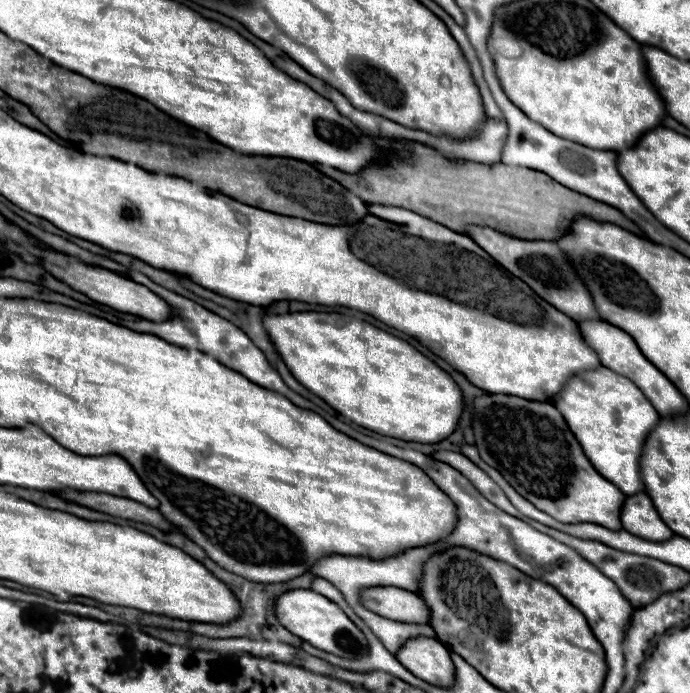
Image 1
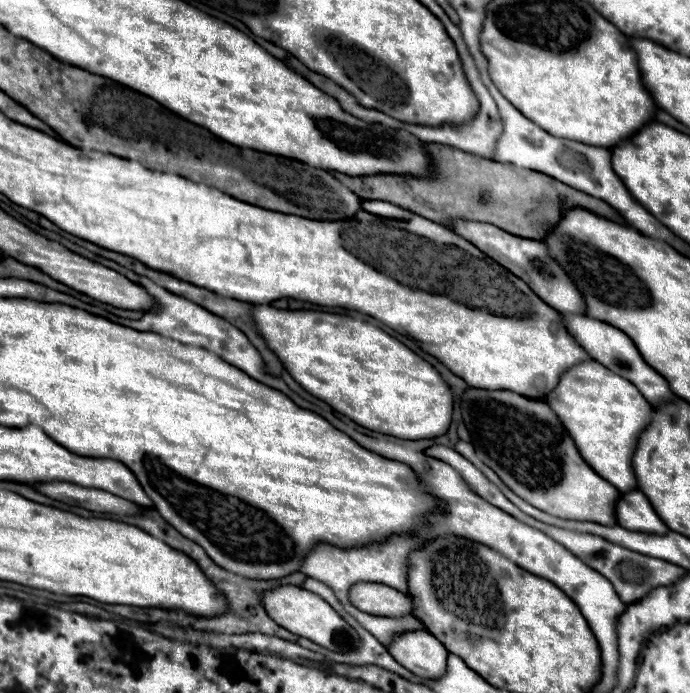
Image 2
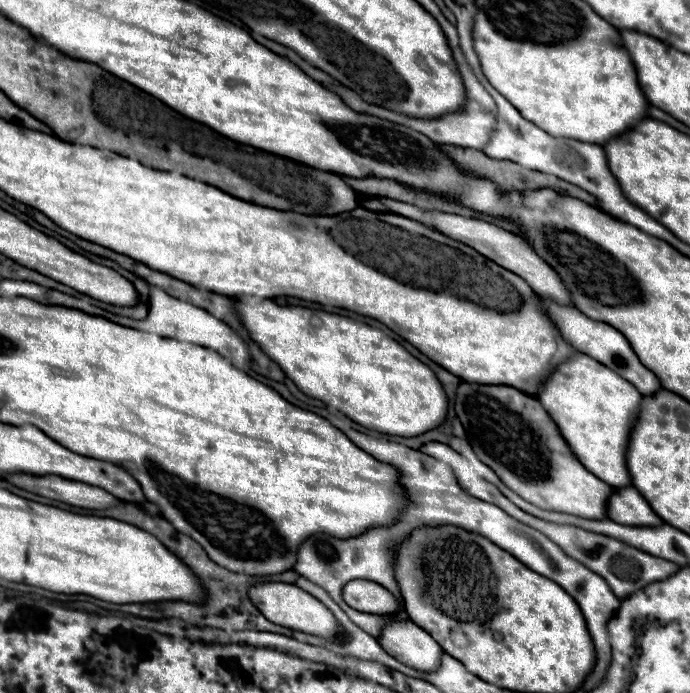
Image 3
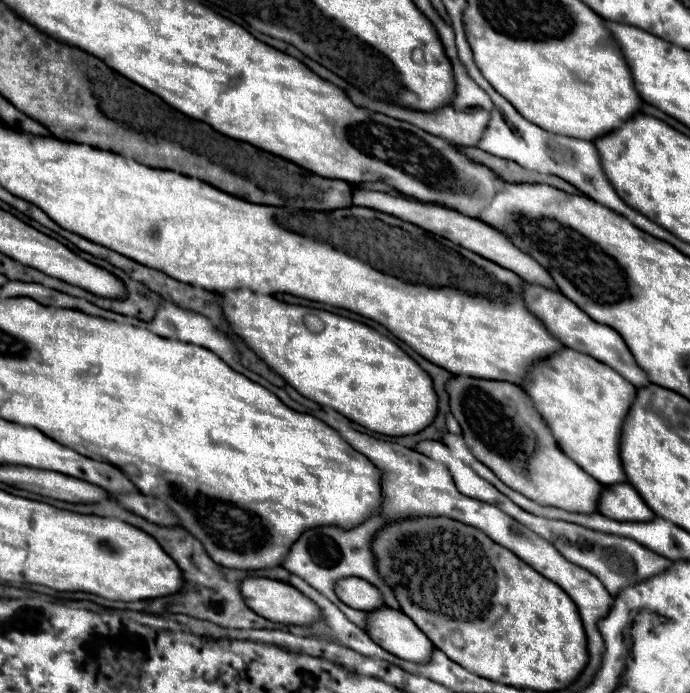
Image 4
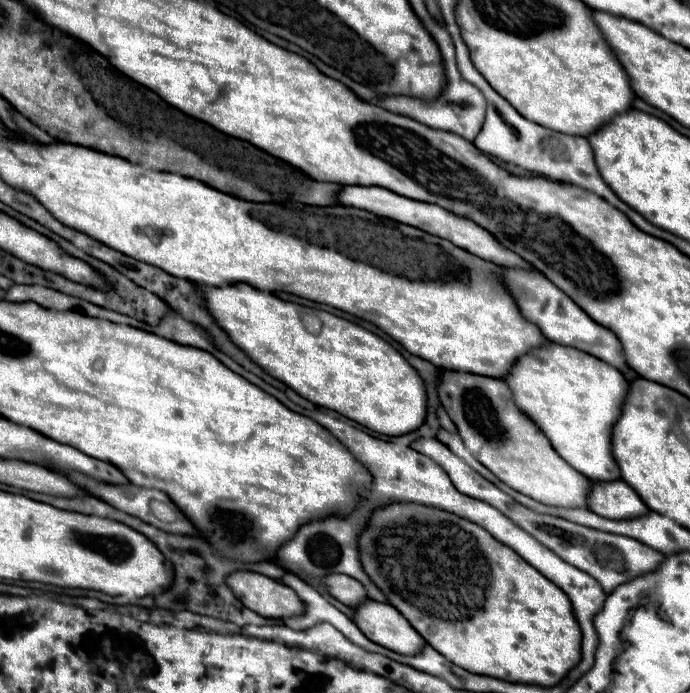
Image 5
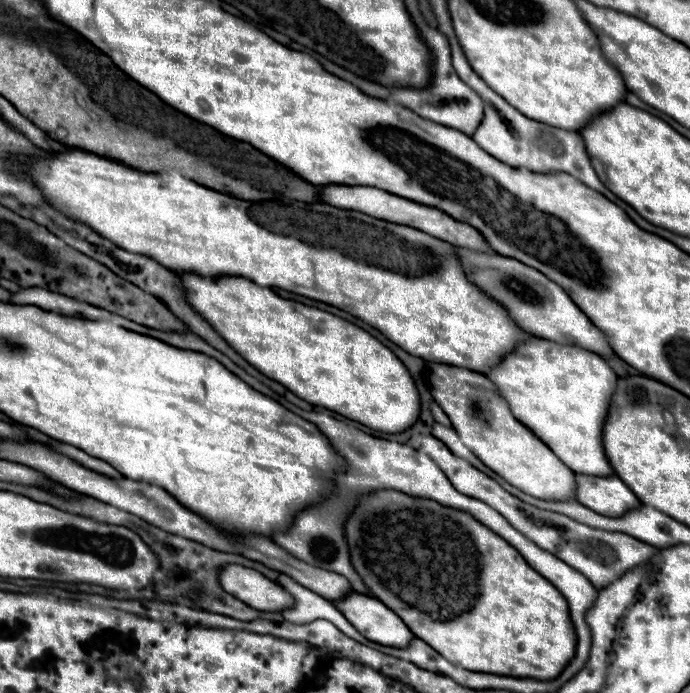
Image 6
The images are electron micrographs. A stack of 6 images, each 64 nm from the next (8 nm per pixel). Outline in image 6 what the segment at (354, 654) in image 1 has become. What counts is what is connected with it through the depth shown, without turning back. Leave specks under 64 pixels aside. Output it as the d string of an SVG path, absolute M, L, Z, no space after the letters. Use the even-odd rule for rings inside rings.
M238 564L220 566L218 580L228 594L244 600L244 604L256 610L276 612L292 606L292 596L286 590L252 568Z

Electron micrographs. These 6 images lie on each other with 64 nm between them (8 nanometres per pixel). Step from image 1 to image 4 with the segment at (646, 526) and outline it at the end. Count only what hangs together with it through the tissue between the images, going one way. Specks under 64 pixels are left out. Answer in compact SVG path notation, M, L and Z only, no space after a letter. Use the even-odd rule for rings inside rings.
M630 484L604 486L598 498L598 512L612 520L652 520L652 510Z

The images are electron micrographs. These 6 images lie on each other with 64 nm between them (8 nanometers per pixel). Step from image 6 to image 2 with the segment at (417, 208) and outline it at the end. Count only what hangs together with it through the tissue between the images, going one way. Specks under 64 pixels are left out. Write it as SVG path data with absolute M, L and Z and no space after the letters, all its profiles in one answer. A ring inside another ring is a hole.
M450 220L448 224L442 224L444 228L448 228L450 232L458 234L460 238L472 242L476 248L480 248L486 256L490 256L492 260L496 260L500 266L508 268L510 272L514 272L518 278L522 278L526 284L530 284L530 288L552 308L556 308L558 312L572 312L572 314L584 314L584 300L580 296L580 292L574 288L572 280L568 280L568 276L564 276L564 270L548 256L548 252L544 252L544 244L536 242L536 240L520 240L520 236L512 236L492 224L484 224L484 222L472 222L472 220Z

